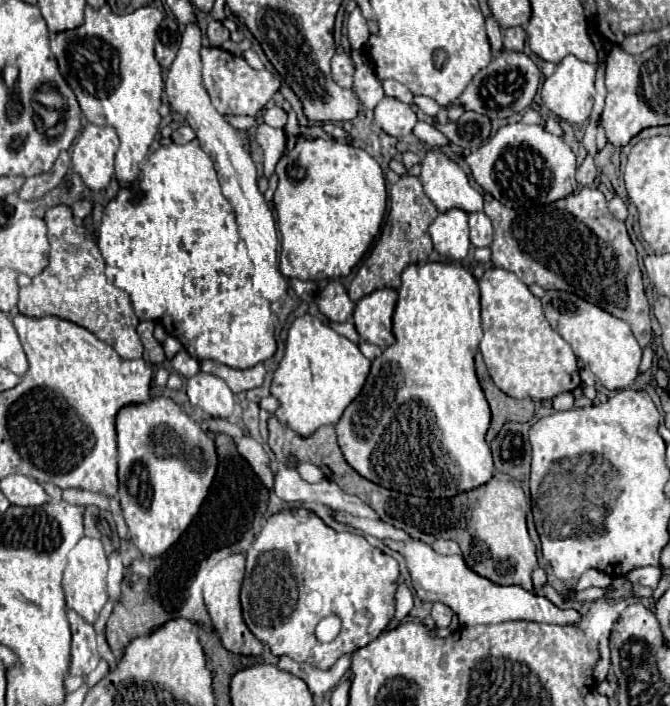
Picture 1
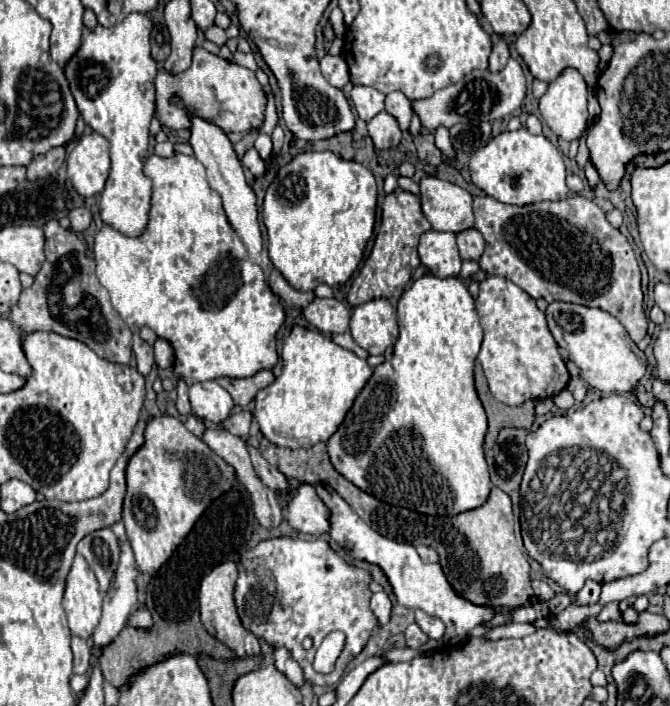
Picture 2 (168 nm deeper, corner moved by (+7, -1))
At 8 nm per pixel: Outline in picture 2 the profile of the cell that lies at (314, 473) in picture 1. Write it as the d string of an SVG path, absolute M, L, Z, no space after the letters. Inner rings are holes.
M300 483L296 497L288 507L288 523L308 535L322 535L330 531L330 509L318 497L312 483Z

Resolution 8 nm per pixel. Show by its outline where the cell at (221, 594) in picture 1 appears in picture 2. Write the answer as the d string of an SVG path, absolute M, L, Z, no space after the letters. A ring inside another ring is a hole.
M231 560L220 563L218 567L212 568L202 577L197 598L200 620L208 629L208 633L212 633L226 647L230 647L238 657L254 657L260 653L260 643L248 629L242 627L240 617L236 613L233 594L236 577L238 577L238 569L236 569L236 563Z

